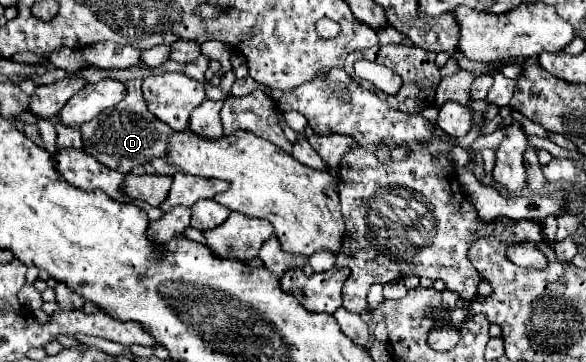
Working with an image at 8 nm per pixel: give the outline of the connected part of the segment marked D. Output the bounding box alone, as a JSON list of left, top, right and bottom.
[81,78,173,174]

